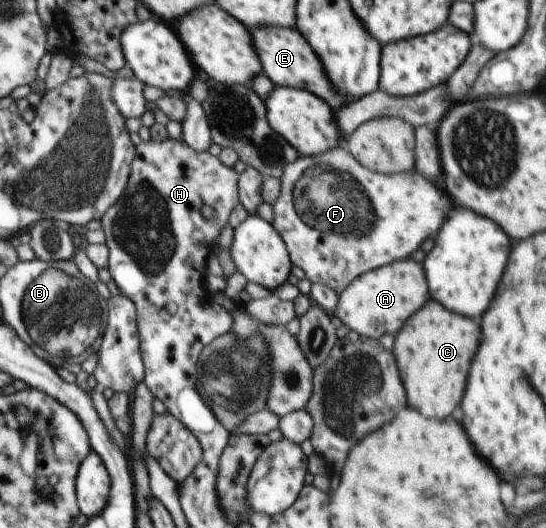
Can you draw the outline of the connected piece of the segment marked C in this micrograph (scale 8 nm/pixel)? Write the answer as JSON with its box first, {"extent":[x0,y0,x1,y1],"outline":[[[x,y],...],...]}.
{"extent":[392,298,479,418],"outline":[[[433,298],[399,330],[392,353],[396,358],[400,378],[409,404],[425,416],[445,418],[459,406],[471,358],[479,344],[479,326],[465,316],[449,312]]]}

